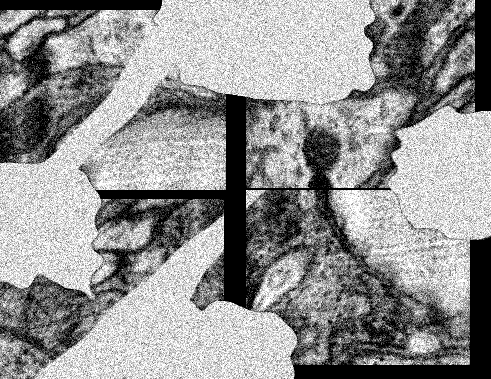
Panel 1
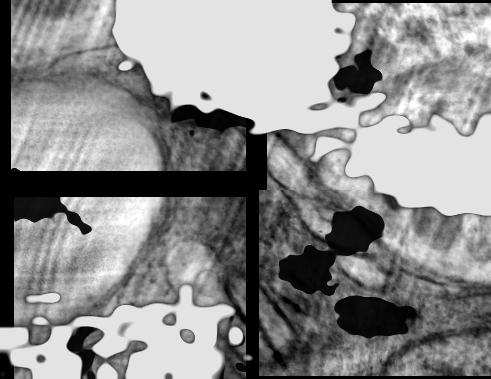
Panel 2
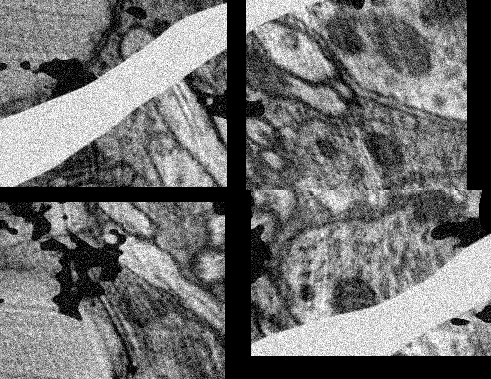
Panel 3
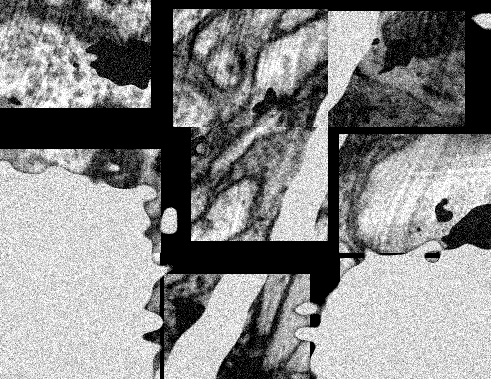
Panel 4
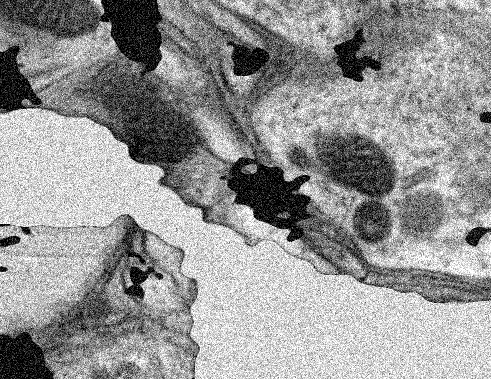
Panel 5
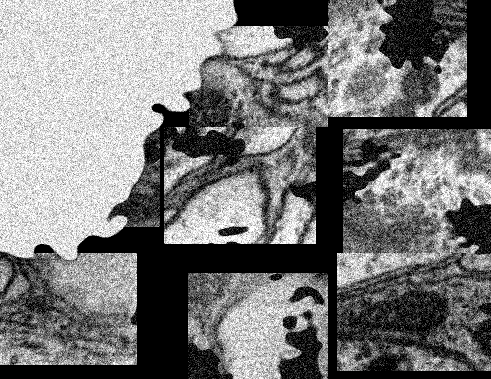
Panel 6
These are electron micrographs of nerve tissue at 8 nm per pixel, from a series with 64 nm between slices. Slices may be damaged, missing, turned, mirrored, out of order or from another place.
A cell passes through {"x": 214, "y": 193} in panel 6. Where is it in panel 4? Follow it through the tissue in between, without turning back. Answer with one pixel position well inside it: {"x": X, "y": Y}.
{"x": 232, "y": 214}

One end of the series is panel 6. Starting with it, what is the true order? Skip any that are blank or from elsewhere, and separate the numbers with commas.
6, 5, 4, 3, 2, 1

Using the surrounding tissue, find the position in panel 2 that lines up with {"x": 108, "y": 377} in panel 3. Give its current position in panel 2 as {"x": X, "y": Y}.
{"x": 146, "y": 216}

